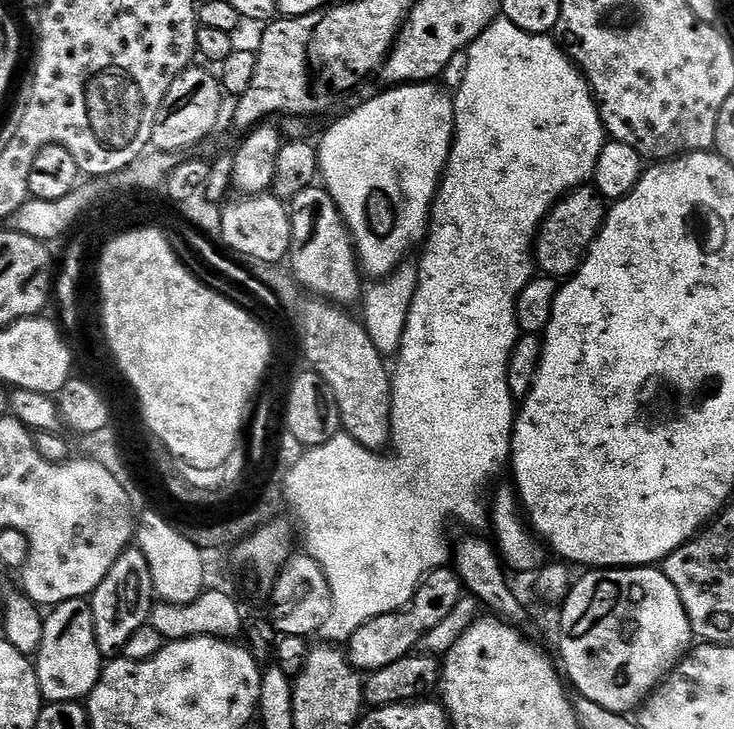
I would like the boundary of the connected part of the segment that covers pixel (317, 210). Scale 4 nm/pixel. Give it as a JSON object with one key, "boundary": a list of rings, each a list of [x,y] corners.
{"boundary":[[[323,186],[302,190],[302,194],[298,194],[290,202],[288,217],[292,231],[290,272],[296,284],[305,293],[313,292],[313,297],[337,306],[352,306],[348,304],[355,300],[357,303],[362,296],[362,269],[356,259],[356,246],[334,198],[330,198]]]}

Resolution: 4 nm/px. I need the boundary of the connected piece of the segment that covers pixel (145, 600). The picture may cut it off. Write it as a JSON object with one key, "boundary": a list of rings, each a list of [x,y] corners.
{"boundary":[[[129,546],[118,558],[118,562],[110,566],[110,574],[102,578],[102,586],[98,586],[98,590],[92,593],[90,603],[94,618],[94,634],[101,657],[119,657],[126,642],[130,642],[130,637],[134,635],[134,630],[148,623],[154,603],[150,566],[146,566],[146,558],[140,553],[139,548]]]}

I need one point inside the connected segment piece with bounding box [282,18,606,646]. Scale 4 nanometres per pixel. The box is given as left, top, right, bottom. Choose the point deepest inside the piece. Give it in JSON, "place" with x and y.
{"place":[528,132]}

